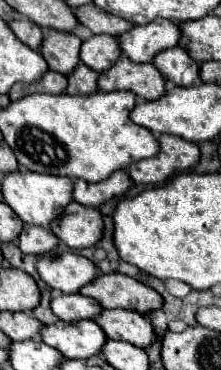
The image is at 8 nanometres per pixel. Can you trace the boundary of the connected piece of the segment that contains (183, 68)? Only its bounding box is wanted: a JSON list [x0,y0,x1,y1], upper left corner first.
[153,48,201,88]

